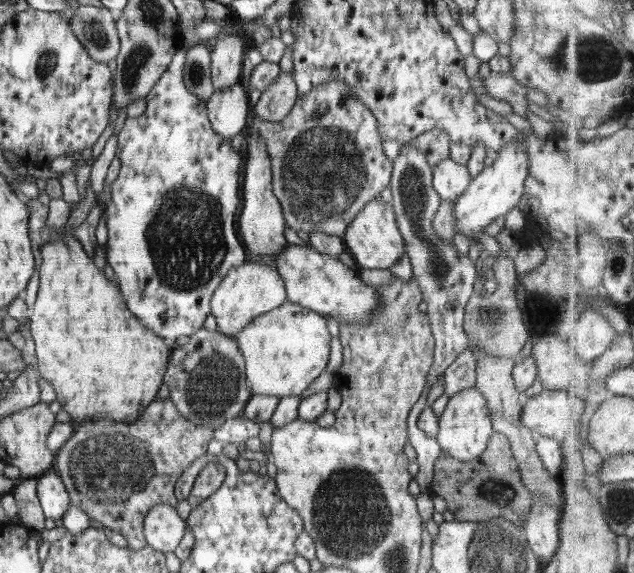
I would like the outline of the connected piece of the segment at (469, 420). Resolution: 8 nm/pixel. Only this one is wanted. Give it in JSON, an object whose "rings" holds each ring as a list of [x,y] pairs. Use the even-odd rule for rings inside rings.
{"rings":[[[475,386],[450,397],[445,410],[438,418],[438,435],[436,439],[443,453],[461,461],[473,461],[487,448],[492,428],[490,410],[483,393]]]}

